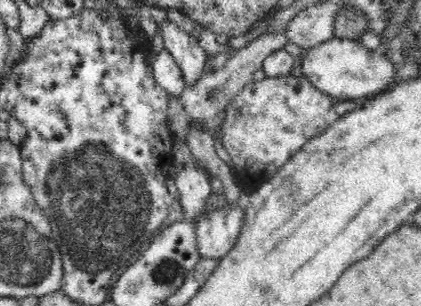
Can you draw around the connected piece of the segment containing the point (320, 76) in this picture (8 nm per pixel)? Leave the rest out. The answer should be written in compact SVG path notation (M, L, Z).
M335 35L325 43L304 51L302 73L317 90L332 99L361 102L387 90L396 76L395 64L383 49L370 50L357 40Z

